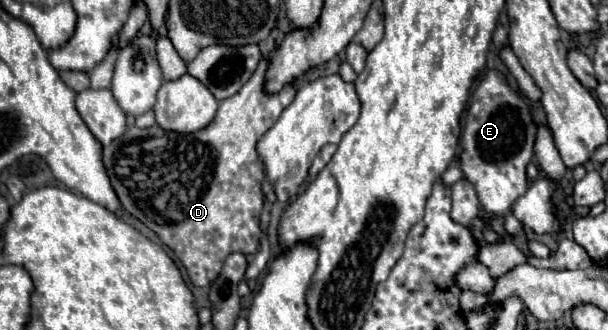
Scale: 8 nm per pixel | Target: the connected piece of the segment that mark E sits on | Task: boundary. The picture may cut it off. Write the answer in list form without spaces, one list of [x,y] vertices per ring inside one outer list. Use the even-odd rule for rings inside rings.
[[[489,68],[471,96],[465,128],[459,140],[459,166],[465,178],[475,186],[485,212],[495,214],[487,226],[499,234],[505,234],[501,216],[511,210],[511,204],[523,196],[523,192],[527,192],[525,168],[533,158],[535,136],[537,124],[533,120],[533,108],[529,100],[513,90],[499,70]]]

